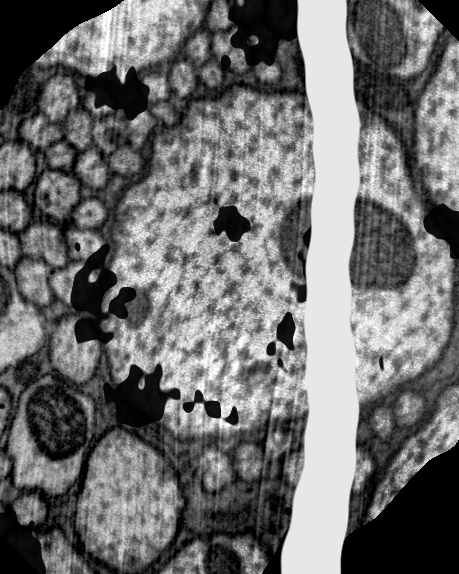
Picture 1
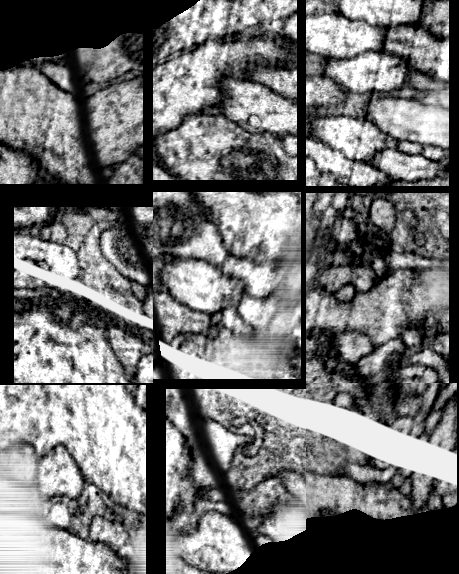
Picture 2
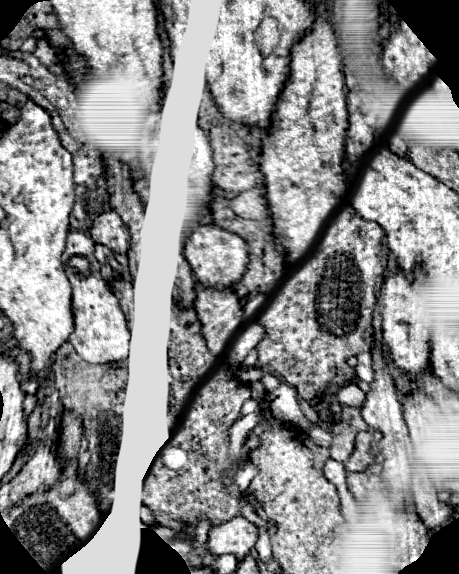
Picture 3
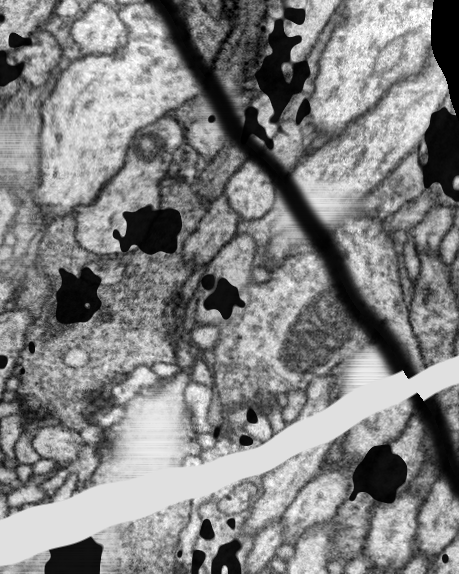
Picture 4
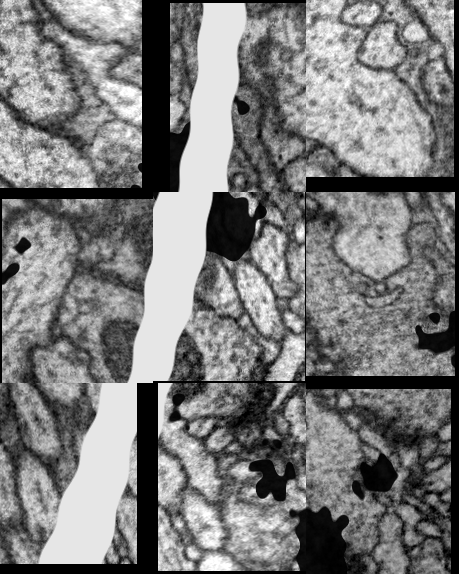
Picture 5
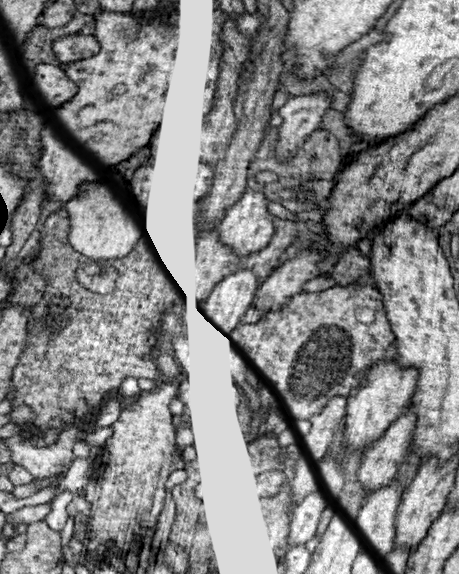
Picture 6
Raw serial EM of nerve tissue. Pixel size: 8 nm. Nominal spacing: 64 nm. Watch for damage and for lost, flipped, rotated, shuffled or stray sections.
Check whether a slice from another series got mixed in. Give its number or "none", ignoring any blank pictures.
1

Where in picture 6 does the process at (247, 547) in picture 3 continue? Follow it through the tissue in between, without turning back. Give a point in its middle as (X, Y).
(44, 463)

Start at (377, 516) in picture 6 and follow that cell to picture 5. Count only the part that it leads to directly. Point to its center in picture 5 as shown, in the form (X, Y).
(43, 511)

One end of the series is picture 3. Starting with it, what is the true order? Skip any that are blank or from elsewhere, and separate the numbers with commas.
3, 4, 6, 5, 2

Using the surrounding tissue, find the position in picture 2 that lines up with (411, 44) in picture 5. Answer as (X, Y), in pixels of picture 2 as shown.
(70, 507)

